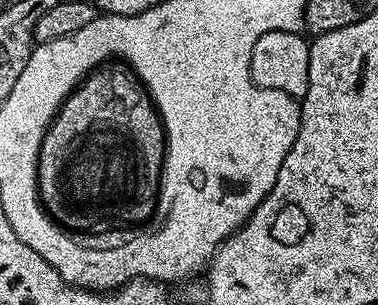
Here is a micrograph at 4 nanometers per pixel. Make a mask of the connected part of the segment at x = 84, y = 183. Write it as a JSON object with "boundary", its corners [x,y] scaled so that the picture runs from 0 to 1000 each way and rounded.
{"boundary":[[[283,203],[235,239],[225,262],[228,272],[212,269],[177,311],[127,413],[135,446],[114,443],[108,466],[114,551],[98,544],[103,577],[111,564],[156,564],[156,643],[146,675],[167,682],[183,715],[204,702],[235,721],[235,741],[190,741],[185,757],[198,767],[251,767],[291,748],[352,741],[357,682],[410,682],[421,666],[421,649],[378,656],[389,584],[426,584],[389,570],[389,538],[415,538],[415,505],[399,475],[410,459],[410,420],[415,433],[415,357],[368,246],[333,203]]]}

